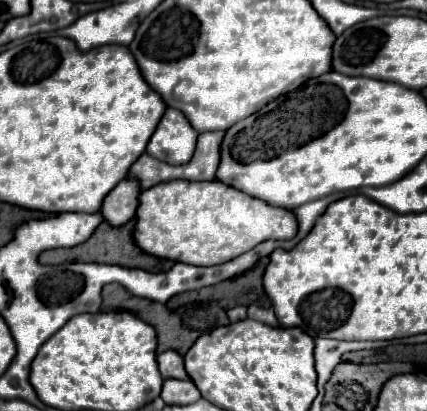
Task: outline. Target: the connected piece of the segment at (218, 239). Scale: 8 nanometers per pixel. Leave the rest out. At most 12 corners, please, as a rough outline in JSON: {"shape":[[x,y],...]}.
{"shape":[[223,182],[139,196],[135,244],[217,266],[291,240],[285,208]]}

